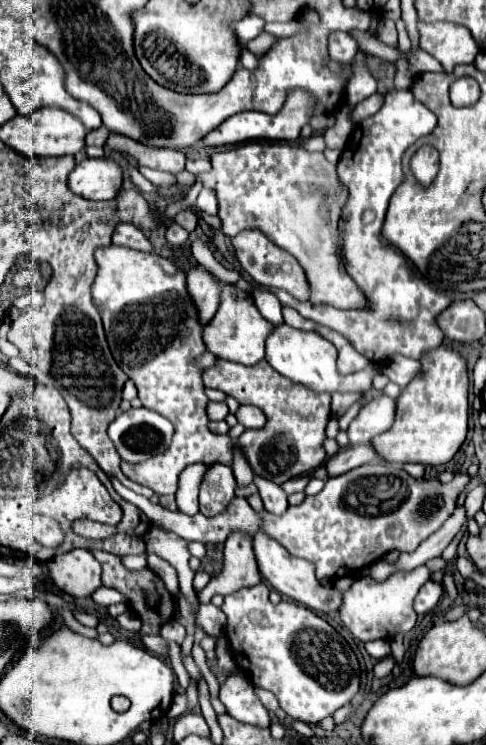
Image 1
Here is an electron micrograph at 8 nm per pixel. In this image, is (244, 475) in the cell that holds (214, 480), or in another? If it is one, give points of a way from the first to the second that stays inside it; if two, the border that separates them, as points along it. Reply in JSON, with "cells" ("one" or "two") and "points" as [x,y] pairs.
{"cells":"two","points":[[231,465],[233,475],[236,479],[237,488]]}

